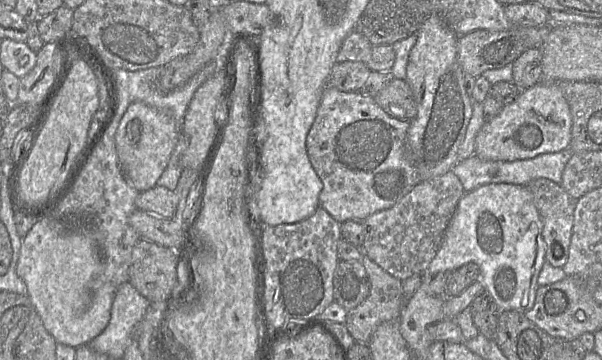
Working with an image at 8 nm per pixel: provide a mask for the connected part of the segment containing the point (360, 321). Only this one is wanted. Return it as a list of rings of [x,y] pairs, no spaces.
[[[362,254],[362,264],[366,269],[366,272],[370,280],[370,293],[362,303],[360,303],[355,308],[352,308],[351,310],[347,311],[345,326],[347,327],[347,330],[349,331],[351,336],[354,338],[355,342],[360,342],[362,344],[369,344],[377,328],[384,322],[400,319],[401,324],[401,314],[405,305],[405,297],[403,292],[402,280],[389,274],[378,264],[372,261],[368,256],[363,254]]]

